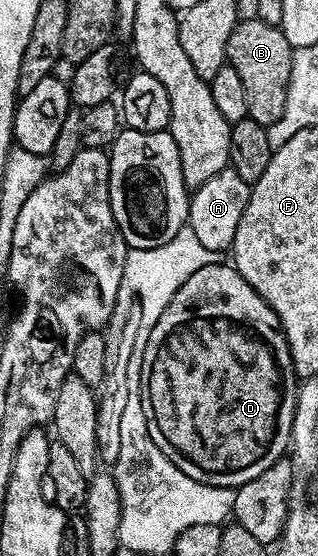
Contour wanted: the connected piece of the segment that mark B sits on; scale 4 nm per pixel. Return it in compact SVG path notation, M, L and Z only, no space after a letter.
M244 18L233 28L233 36L229 36L227 45L227 62L241 76L245 97L249 100L247 116L257 120L257 124L269 127L281 120L281 112L285 112L285 100L289 92L289 76L291 75L291 56L293 47L285 40L282 29L273 24L265 24L261 19Z

